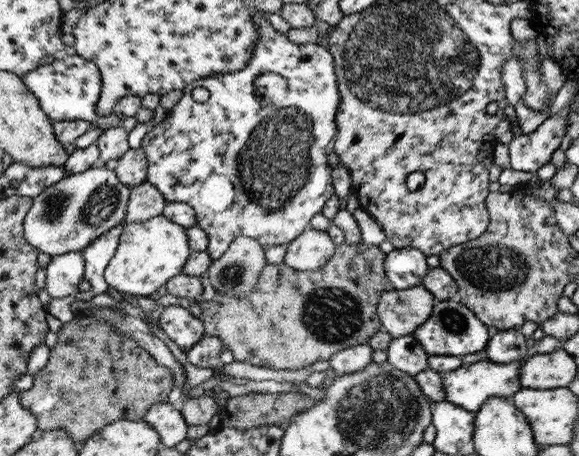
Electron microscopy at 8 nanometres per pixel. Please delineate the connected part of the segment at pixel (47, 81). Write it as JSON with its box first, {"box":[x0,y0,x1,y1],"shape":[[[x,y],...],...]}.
{"box":[24,55,142,130],"shape":[[[63,55],[63,57],[58,56],[57,59],[44,62],[33,72],[24,75],[24,82],[30,88],[31,93],[38,97],[42,109],[53,122],[84,119],[91,124],[91,128],[104,127],[108,130],[122,125],[125,117],[133,117],[142,106],[142,98],[127,95],[118,101],[113,113],[107,116],[99,115],[96,112],[102,86],[99,68],[79,55],[71,55],[71,57]]]}

